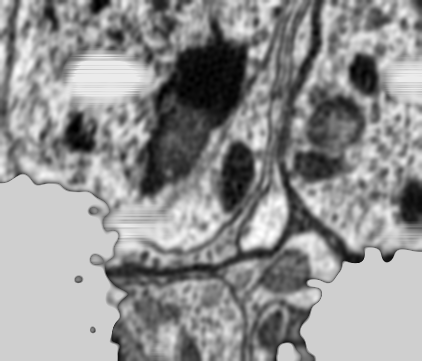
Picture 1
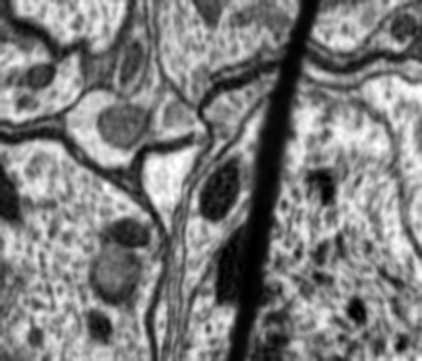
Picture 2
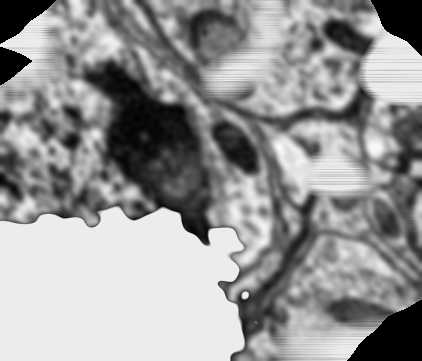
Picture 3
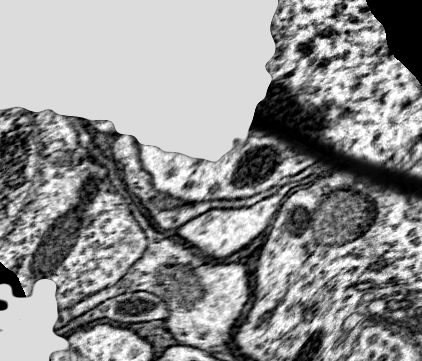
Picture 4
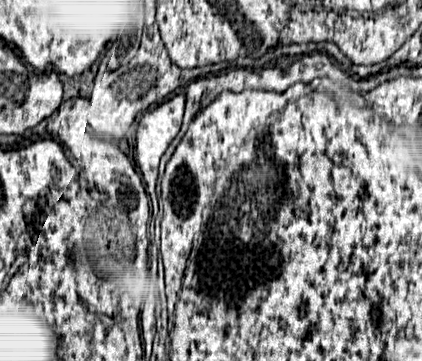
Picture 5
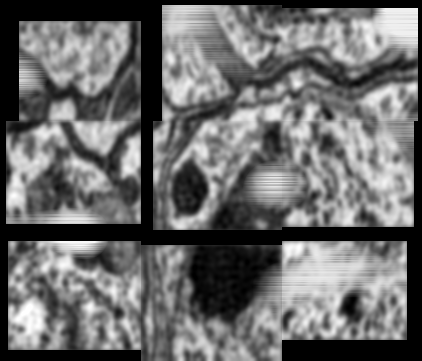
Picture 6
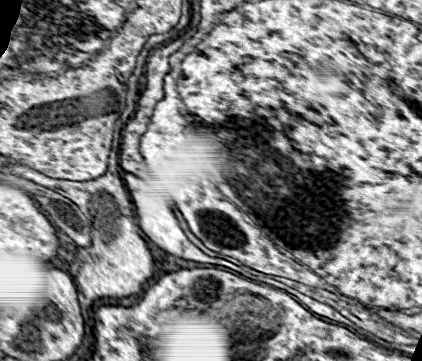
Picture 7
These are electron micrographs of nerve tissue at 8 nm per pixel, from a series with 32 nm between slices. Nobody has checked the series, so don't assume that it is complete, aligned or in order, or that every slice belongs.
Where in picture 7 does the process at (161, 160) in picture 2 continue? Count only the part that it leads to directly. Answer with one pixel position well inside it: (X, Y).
(157, 217)

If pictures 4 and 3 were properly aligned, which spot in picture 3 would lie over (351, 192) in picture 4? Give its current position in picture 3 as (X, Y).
(193, 40)

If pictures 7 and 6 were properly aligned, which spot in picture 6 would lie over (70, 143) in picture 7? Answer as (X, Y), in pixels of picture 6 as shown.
(191, 59)

